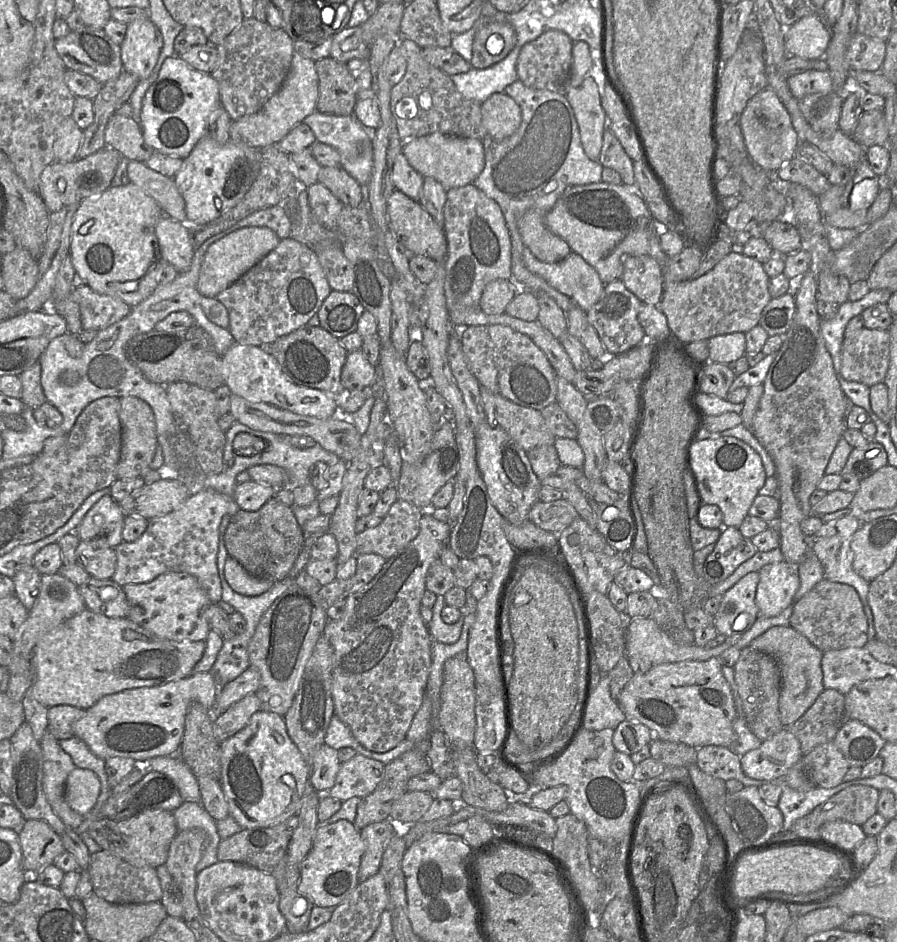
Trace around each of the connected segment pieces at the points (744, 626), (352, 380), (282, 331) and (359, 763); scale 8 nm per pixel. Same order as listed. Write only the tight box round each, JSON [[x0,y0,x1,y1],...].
[[714,572,759,637],[341,351,376,392],[217,238,331,344],[326,754,384,802]]

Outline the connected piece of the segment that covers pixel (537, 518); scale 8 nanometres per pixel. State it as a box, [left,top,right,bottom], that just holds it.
[528,498,577,534]

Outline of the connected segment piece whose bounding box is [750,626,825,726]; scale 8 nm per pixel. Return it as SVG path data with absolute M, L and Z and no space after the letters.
M773 626L756 637L750 647L771 655L780 670L779 716L784 726L793 725L825 689L821 660L823 652L791 626Z

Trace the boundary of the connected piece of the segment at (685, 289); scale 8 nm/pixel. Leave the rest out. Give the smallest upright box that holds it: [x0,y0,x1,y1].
[656,248,772,344]

